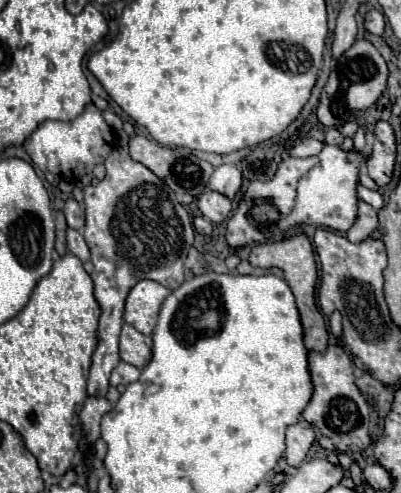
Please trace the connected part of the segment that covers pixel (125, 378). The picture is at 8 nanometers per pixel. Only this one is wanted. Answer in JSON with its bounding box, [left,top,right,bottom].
[110,362,140,386]

